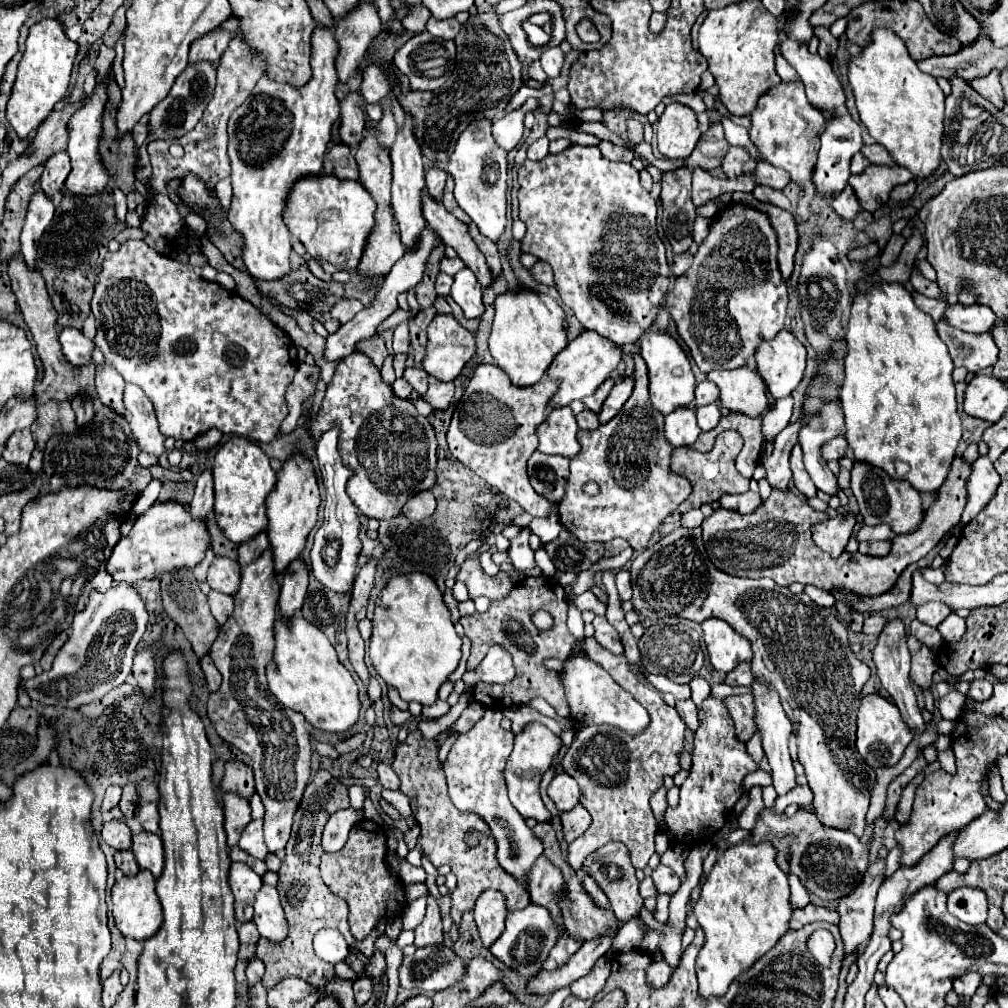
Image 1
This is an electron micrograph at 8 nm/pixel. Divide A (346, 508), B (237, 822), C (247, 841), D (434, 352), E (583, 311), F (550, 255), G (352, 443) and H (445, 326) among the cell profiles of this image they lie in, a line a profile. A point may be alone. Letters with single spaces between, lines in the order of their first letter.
A
B
C
D H
E F
G

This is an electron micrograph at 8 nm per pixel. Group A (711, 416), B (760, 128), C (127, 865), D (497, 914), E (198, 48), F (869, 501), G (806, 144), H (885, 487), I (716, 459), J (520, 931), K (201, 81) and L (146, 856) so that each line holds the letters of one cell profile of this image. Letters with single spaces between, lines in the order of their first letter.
A
B G
C
D
E
F H
I
J
K
L

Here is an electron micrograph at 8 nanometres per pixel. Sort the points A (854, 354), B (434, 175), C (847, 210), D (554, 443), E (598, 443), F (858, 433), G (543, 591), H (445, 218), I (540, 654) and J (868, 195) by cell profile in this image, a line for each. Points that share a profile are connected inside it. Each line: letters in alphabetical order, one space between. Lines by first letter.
A F
B
C
D
E
G I
H
J

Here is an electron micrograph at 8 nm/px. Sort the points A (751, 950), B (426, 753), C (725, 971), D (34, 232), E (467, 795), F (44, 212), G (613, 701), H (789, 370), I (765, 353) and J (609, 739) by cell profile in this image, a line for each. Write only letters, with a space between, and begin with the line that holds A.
A C
B
D F
E
G
H I
J

